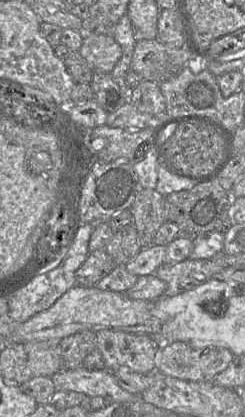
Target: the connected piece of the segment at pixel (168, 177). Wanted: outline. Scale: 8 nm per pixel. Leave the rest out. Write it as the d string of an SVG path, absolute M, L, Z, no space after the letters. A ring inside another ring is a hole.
M151 145L142 160L133 164L139 181L139 188L156 189L164 197L172 192L194 186L194 180L170 171L162 160L158 160Z

